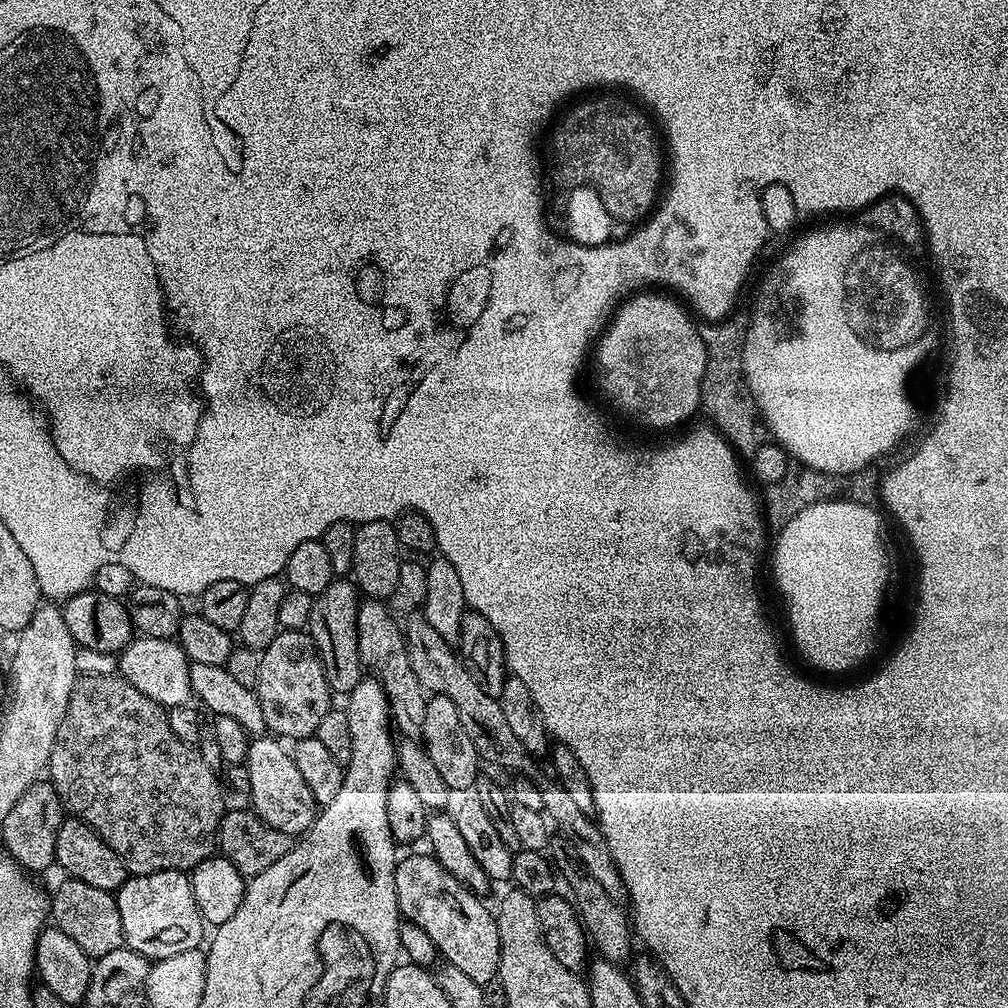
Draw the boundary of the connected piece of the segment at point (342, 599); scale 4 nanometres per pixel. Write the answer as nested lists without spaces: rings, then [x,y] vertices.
[[[333,579],[321,593],[314,596],[310,610],[307,633],[312,638],[316,653],[320,655],[326,682],[333,693],[347,694],[362,679],[362,665],[358,654],[358,610],[362,603],[361,593],[351,579]]]

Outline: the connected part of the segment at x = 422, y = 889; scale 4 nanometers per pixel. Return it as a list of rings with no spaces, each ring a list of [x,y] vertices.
[[[432,854],[408,856],[405,860],[403,857],[396,866],[394,886],[401,917],[409,924],[422,926],[422,930],[430,934],[430,942],[434,942],[437,953],[447,963],[458,966],[458,970],[464,971],[465,974],[470,974],[470,978],[474,978],[474,982],[481,986],[497,979],[500,971],[498,926],[493,909],[487,908],[479,895],[465,887],[454,874],[448,873]]]

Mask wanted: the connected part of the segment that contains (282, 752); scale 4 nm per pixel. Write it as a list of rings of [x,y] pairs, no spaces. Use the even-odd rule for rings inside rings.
[[[268,734],[257,735],[249,743],[246,759],[250,776],[248,796],[252,800],[251,811],[259,816],[263,824],[296,838],[307,832],[309,826],[316,820],[318,805],[314,794],[310,794],[310,786],[306,786],[302,773],[292,760],[291,751],[283,746],[285,747],[279,739]]]

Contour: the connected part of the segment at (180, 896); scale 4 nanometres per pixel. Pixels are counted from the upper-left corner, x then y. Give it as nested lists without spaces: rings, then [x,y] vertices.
[[[162,870],[141,876],[129,875],[114,895],[122,918],[124,943],[130,950],[155,962],[201,947],[200,939],[206,925],[194,902],[192,881],[187,871]]]

